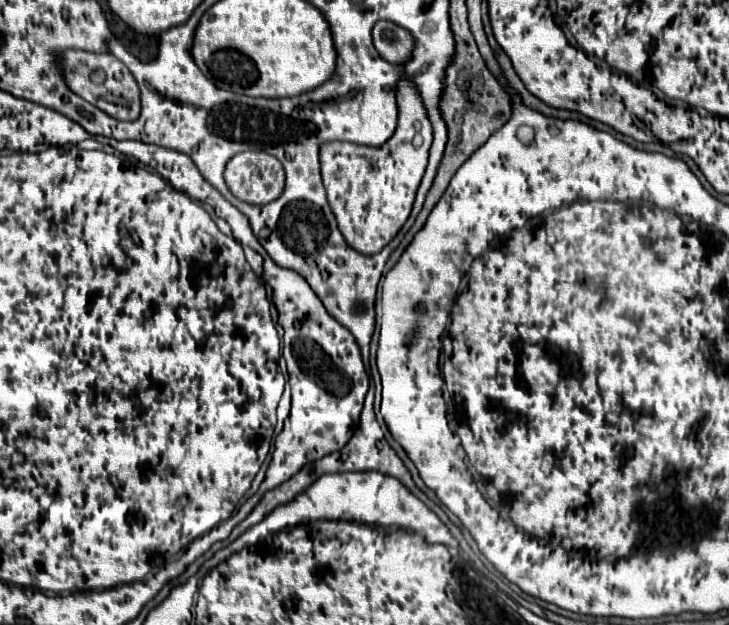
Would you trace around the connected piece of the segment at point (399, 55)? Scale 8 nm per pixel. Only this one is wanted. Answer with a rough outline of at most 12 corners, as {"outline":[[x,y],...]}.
{"outline":[[385,20],[375,24],[373,44],[393,64],[409,60],[413,38]]}

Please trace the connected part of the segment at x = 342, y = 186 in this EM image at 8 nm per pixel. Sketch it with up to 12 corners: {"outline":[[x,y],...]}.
{"outline":[[401,80],[383,146],[325,142],[347,244],[381,252],[409,218],[433,140]]}

